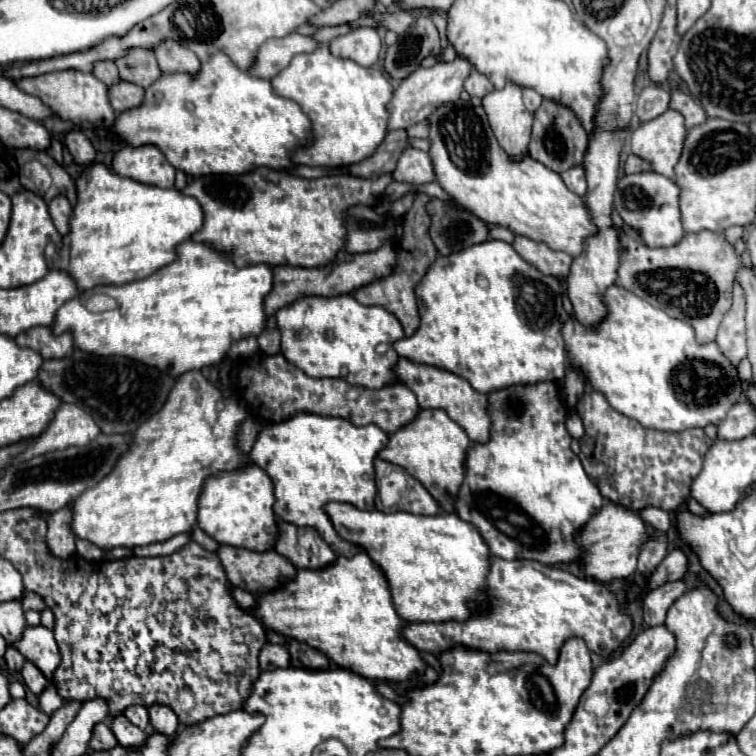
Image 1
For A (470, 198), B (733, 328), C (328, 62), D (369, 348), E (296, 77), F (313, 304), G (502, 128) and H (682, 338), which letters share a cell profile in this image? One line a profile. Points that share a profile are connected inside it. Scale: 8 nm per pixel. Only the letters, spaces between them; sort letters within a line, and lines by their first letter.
A
B
C E
D F
G
H

